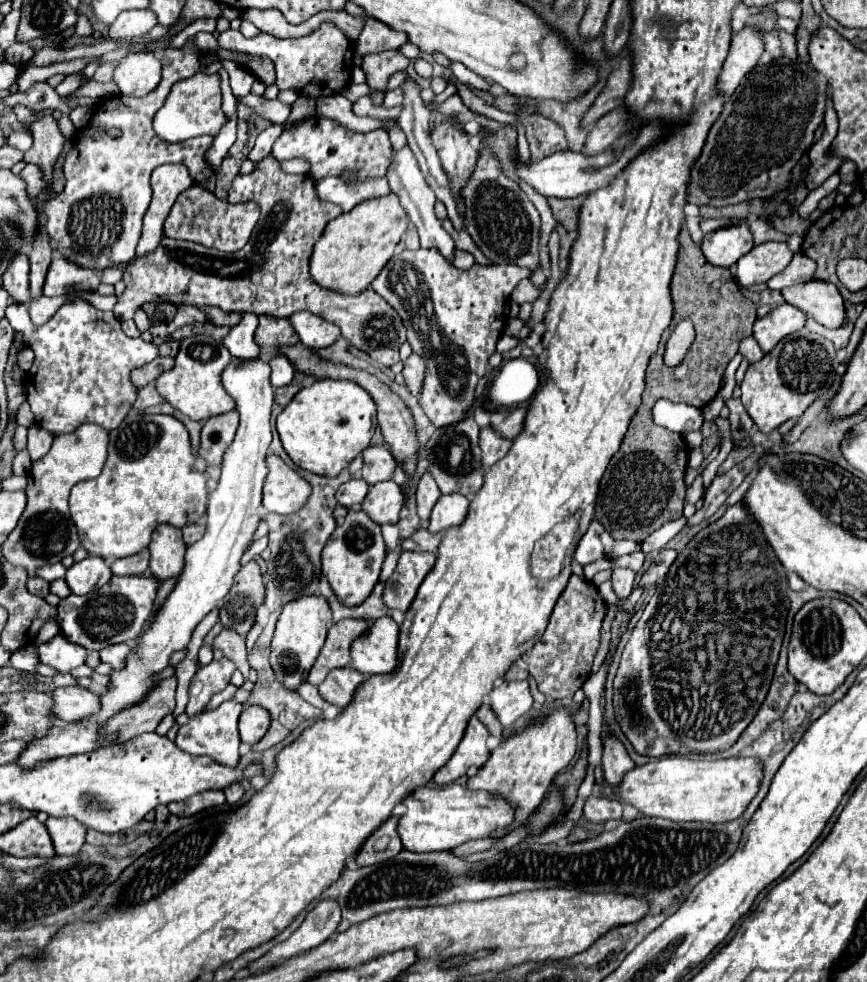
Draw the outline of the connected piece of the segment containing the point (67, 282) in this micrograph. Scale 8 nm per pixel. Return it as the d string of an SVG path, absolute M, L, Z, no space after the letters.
M64 257L54 259L44 283L44 295L66 295L70 289L96 291L100 285L100 277L92 269L76 267L76 263L66 263Z

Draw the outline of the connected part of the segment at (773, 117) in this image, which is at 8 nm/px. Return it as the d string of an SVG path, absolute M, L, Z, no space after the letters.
M780 57L776 61L756 65L740 81L732 97L726 99L724 111L708 133L702 155L692 167L688 203L724 207L748 201L752 197L770 197L776 191L786 189L790 185L792 167L810 149L810 145L814 143L814 131L824 119L826 85L826 77L820 75L812 65L802 63L800 59L790 61L786 57Z

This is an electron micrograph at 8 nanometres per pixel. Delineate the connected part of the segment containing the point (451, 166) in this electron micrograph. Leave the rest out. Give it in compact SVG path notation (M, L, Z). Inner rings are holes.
M444 121L432 131L432 143L448 175L452 193L456 195L458 211L464 217L464 199L460 197L460 191L464 189L464 183L472 177L472 171L476 169L478 151L470 145L468 135L448 121Z

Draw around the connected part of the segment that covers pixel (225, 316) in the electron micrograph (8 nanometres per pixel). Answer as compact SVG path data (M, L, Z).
M207 306L202 310L208 320L218 326L228 326L232 327L237 325L242 318L240 313L232 312L226 313L218 307Z

